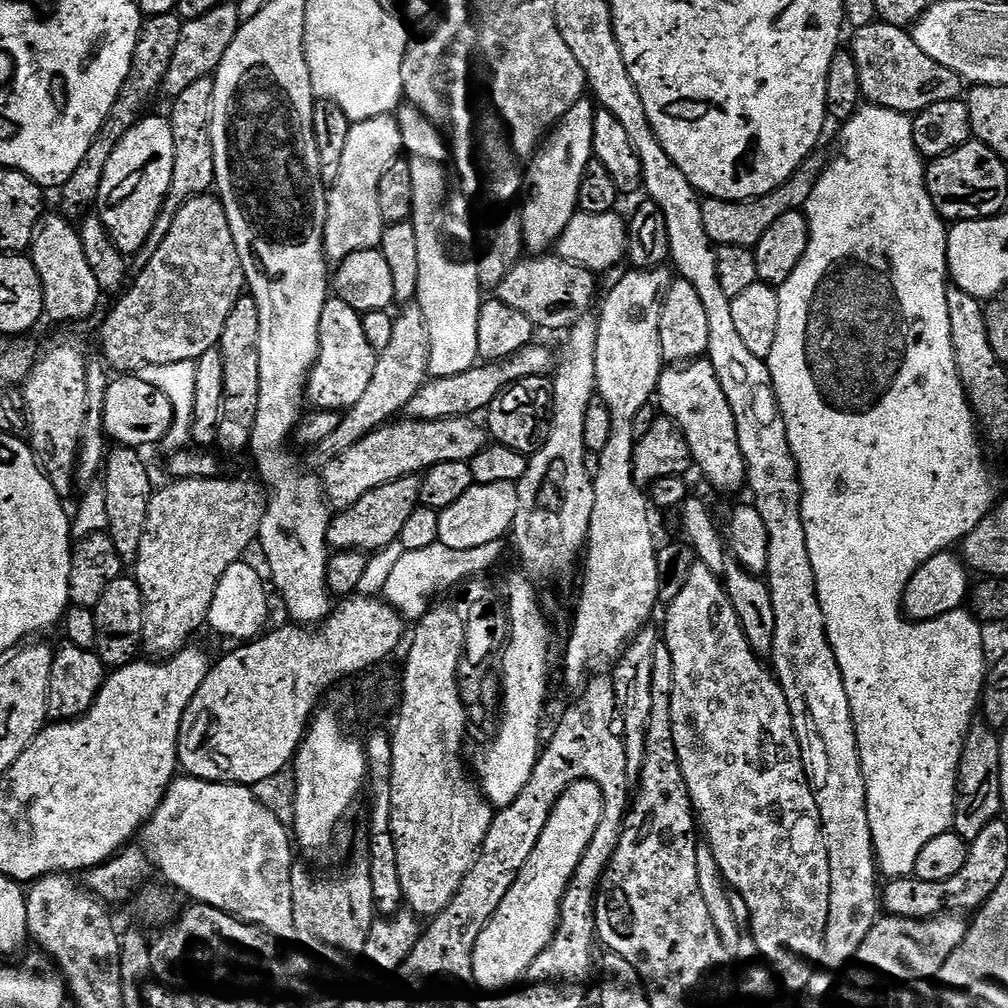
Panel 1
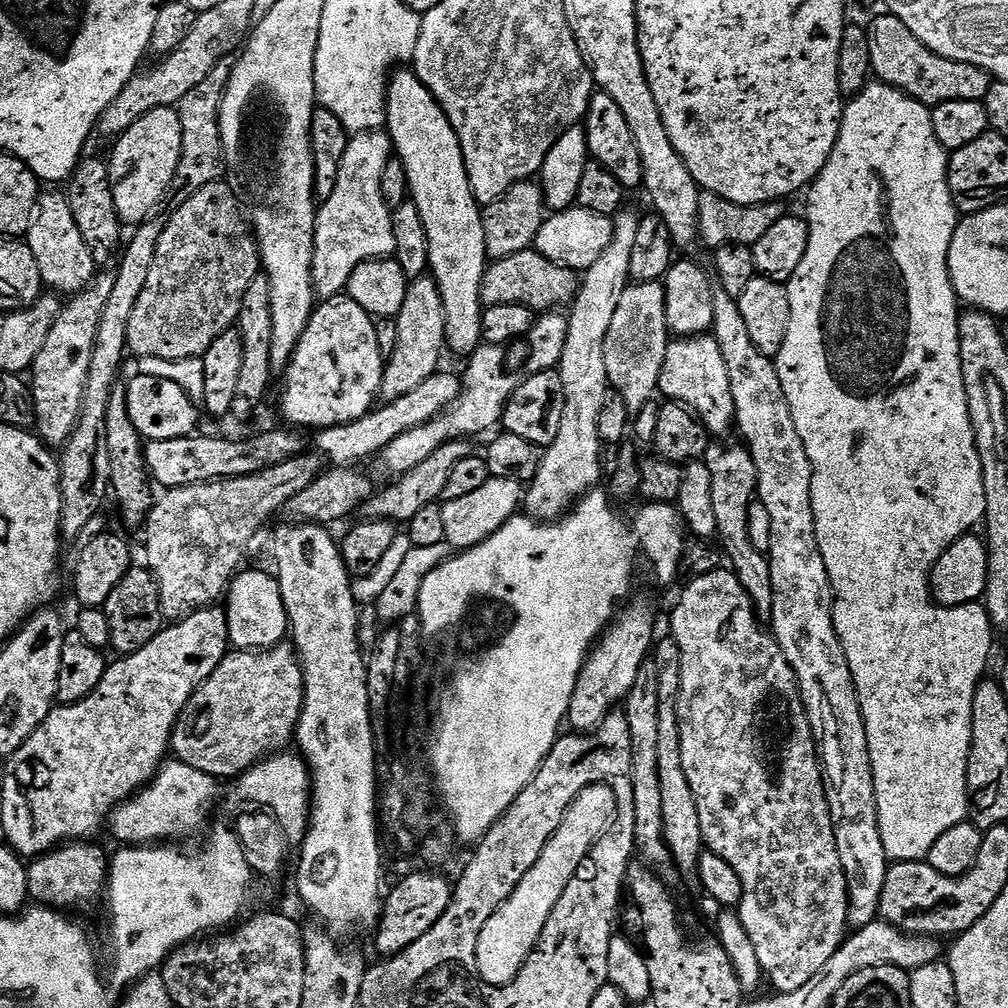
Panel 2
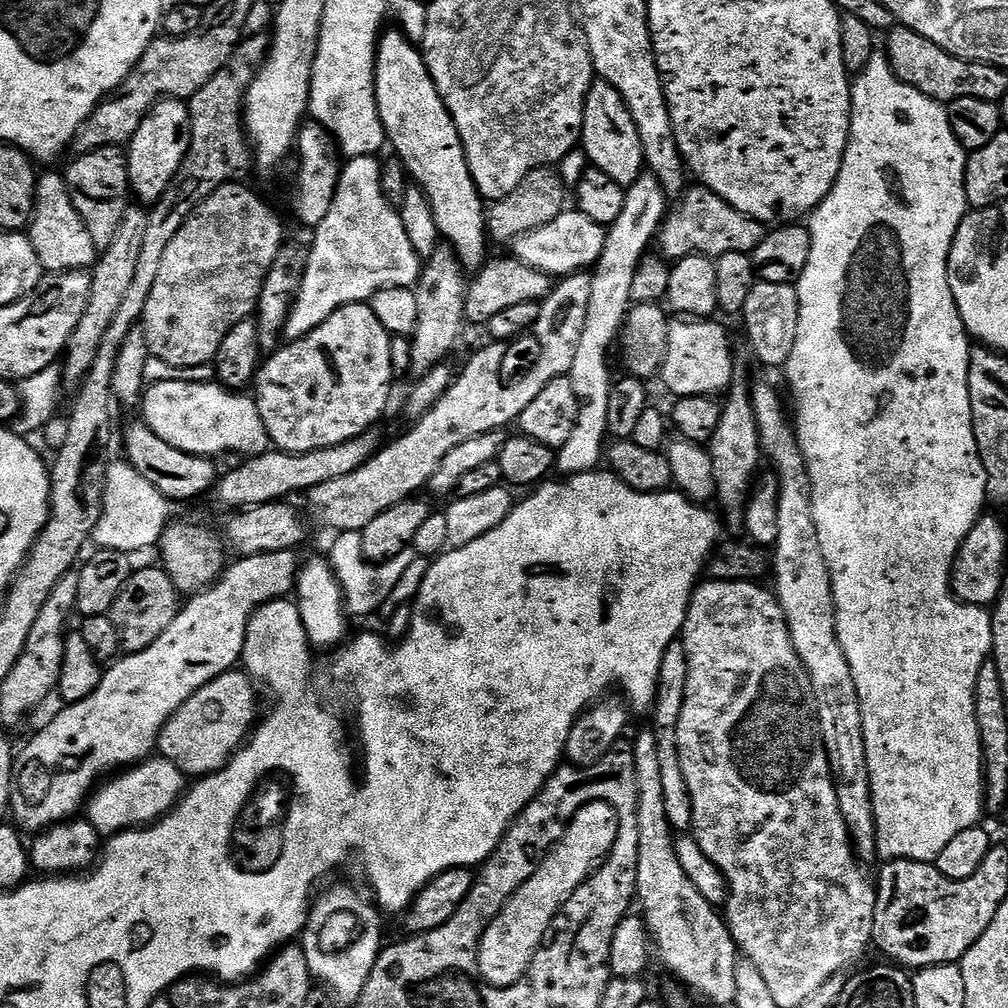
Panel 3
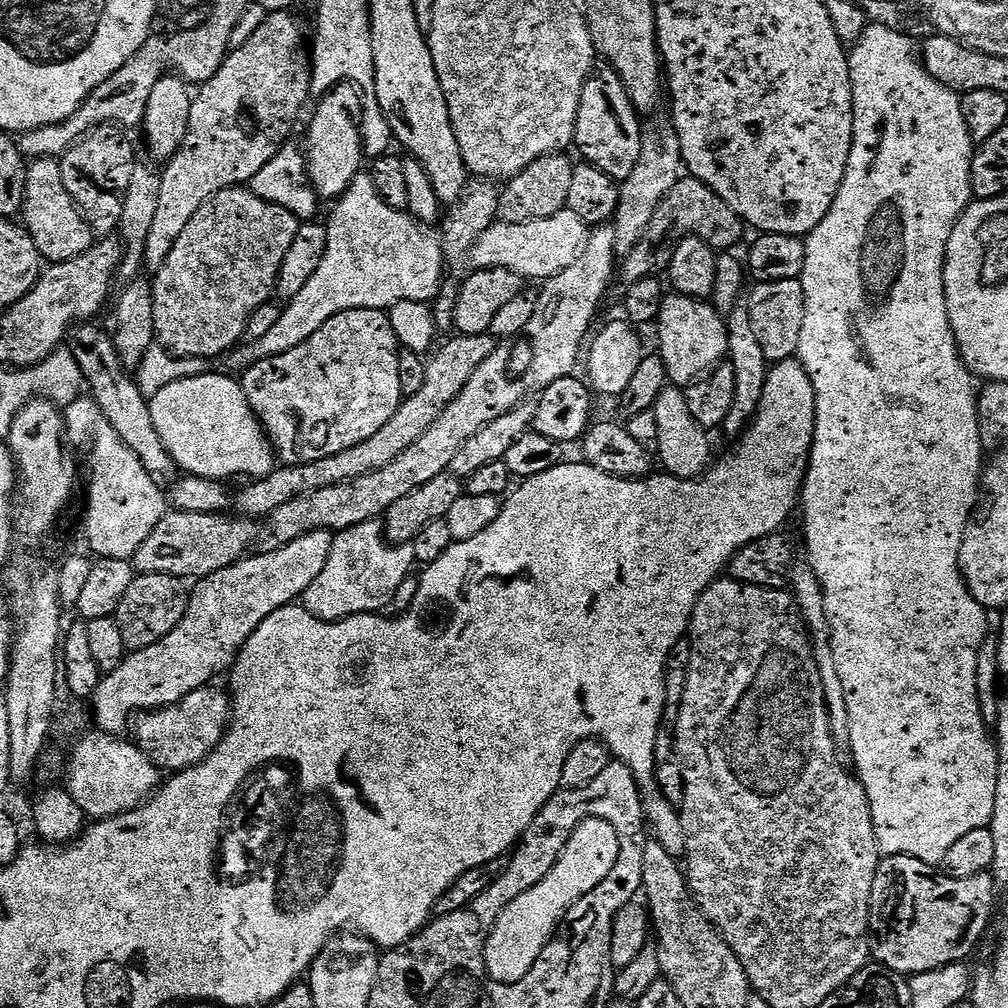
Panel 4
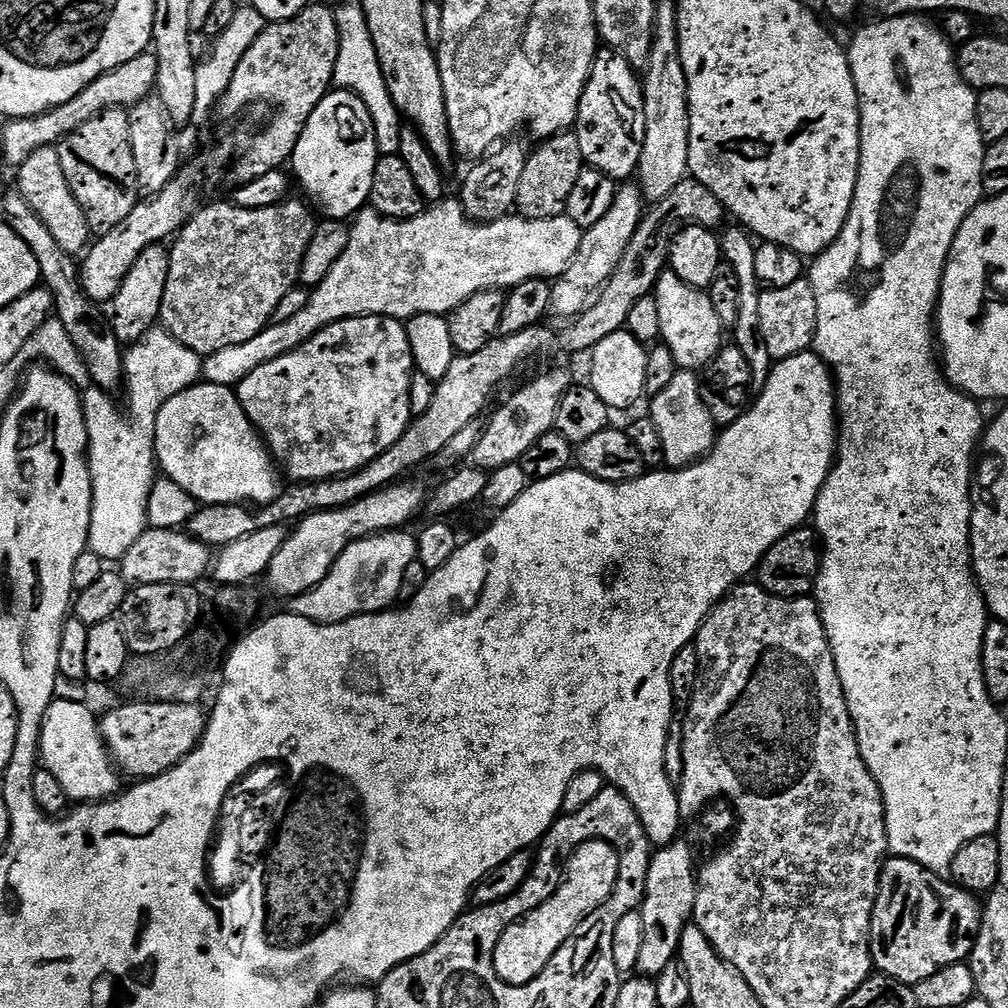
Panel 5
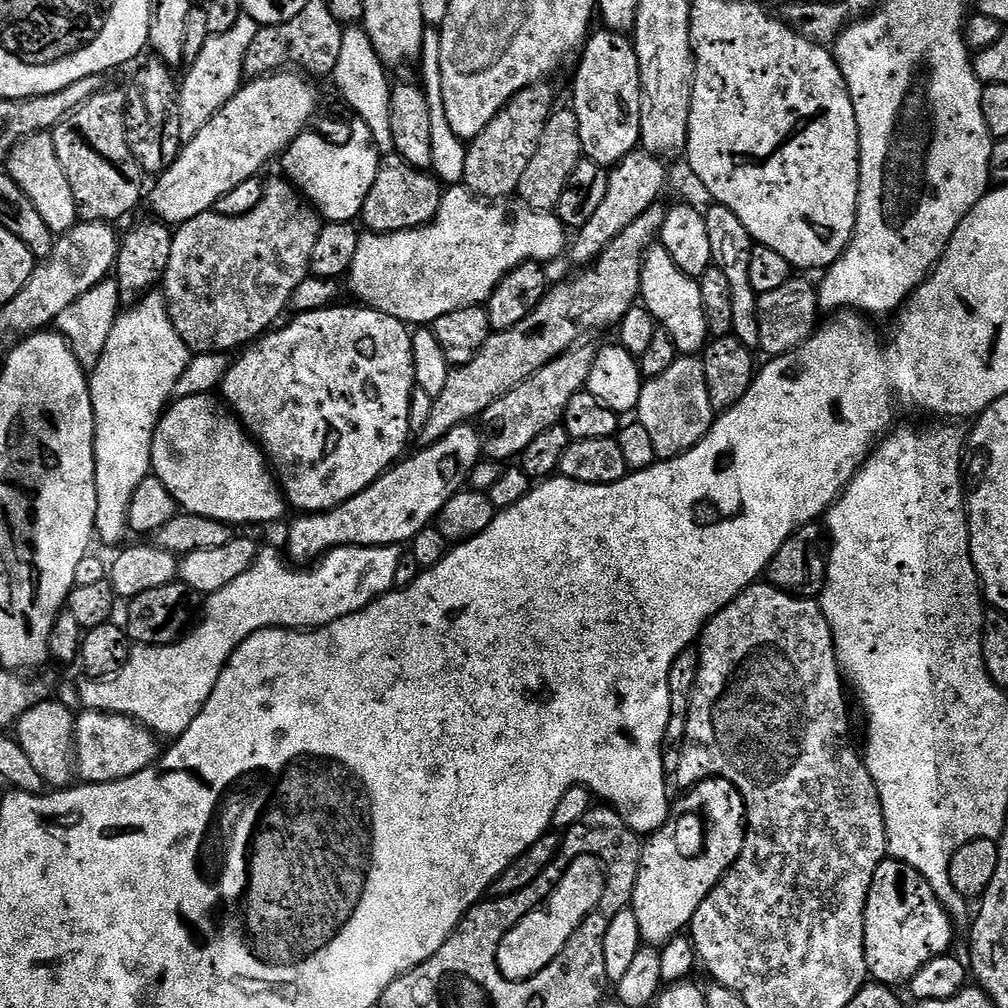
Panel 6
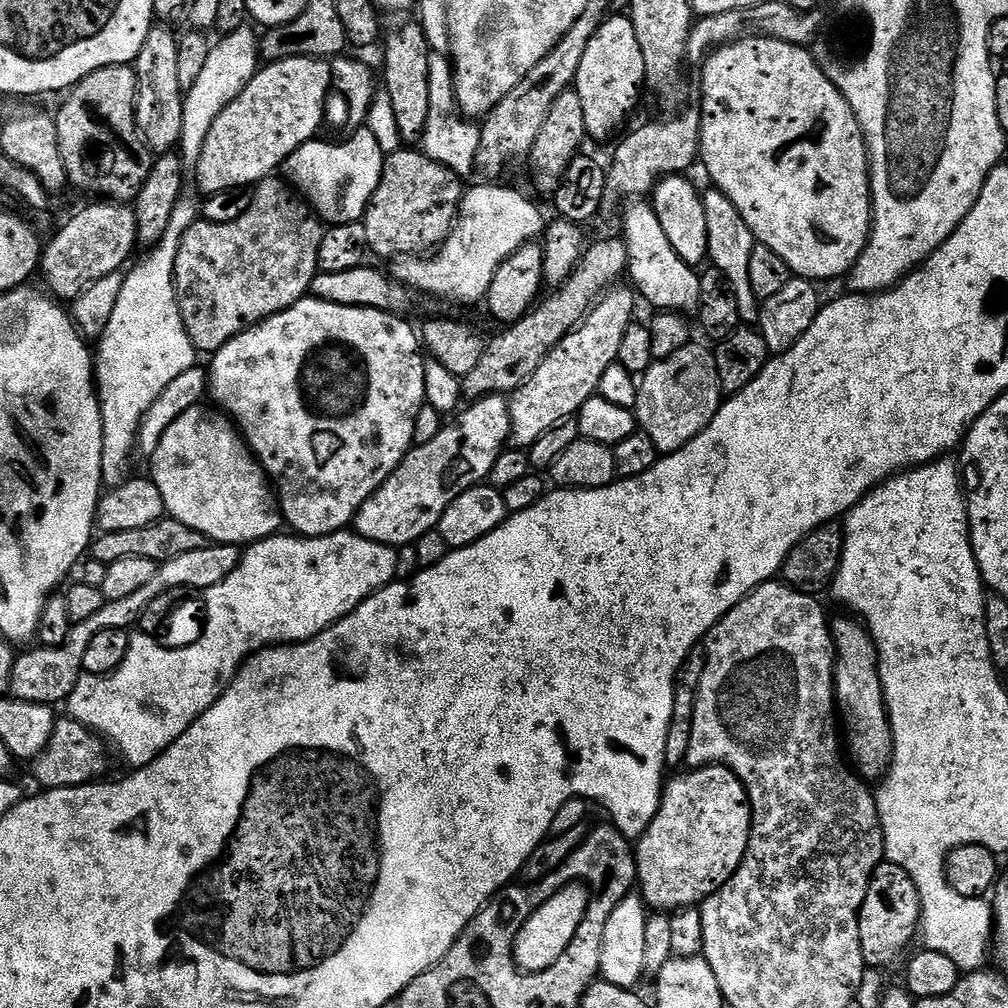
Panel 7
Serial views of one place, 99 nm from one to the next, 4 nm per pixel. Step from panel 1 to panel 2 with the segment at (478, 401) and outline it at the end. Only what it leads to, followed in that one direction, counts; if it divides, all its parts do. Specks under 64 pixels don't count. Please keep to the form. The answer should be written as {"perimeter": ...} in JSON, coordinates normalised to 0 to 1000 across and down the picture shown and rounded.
{"perimeter":[[[436,367],[423,379],[419,379],[408,391],[397,393],[393,397],[370,404],[368,409],[363,410],[346,421],[336,421],[334,425],[322,425],[313,434],[312,444],[326,461],[335,464],[356,461],[356,456],[365,456],[368,452],[376,453],[381,445],[387,442],[393,435],[413,424],[427,420],[429,416],[443,409],[449,402],[455,400],[458,390],[458,377],[455,372],[448,369]]]}

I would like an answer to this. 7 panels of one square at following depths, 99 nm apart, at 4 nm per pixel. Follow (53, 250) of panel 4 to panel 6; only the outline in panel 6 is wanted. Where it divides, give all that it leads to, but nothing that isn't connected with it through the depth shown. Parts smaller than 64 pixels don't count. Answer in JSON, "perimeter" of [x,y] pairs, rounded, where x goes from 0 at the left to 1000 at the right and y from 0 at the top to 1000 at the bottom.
{"perimeter":[[[39,131],[16,143],[8,155],[6,170],[10,177],[14,177],[14,181],[18,181],[18,185],[22,185],[53,232],[69,228],[77,221],[79,213],[73,200],[73,188],[69,188],[65,169],[62,169],[62,161],[58,161],[58,149],[54,149],[51,131]]]}

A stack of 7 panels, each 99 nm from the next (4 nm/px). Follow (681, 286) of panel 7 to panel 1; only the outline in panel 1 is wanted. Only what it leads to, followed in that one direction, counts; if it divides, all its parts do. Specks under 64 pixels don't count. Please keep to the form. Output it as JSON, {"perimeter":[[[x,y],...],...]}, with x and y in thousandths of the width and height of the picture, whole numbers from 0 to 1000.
{"perimeter":[[[695,355],[680,360],[678,363],[664,364],[655,372],[655,384],[653,386],[653,405],[660,413],[666,413],[675,422],[683,440],[687,443],[687,452],[689,459],[694,460],[698,472],[710,484],[738,484],[742,475],[742,460],[738,457],[738,450],[732,427],[730,426],[730,412],[725,399],[718,386],[718,380],[710,370],[705,356]]]}

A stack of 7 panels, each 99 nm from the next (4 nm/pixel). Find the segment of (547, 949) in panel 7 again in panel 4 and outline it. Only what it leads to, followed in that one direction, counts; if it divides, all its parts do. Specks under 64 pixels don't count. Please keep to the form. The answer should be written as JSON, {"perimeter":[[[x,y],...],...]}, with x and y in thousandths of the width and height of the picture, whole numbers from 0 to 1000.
{"perimeter":[[[597,812],[578,813],[562,835],[550,863],[546,863],[534,879],[526,879],[526,883],[514,887],[514,891],[510,891],[492,913],[480,939],[480,957],[485,973],[512,976],[522,970],[540,939],[552,928],[554,919],[559,918],[564,903],[578,889],[585,887],[585,883],[589,883],[605,863],[609,863],[609,855],[613,855],[613,827],[609,827],[609,819]]]}

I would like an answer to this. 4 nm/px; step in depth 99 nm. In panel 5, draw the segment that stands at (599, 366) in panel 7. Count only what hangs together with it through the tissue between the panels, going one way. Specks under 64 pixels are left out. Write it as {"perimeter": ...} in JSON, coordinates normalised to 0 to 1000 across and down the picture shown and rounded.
{"perimeter":[[[552,365],[541,373],[532,373],[521,385],[516,385],[488,414],[484,422],[475,426],[472,440],[468,443],[466,460],[479,468],[494,466],[494,462],[506,462],[515,458],[525,442],[530,442],[538,431],[549,428],[552,424],[554,399],[568,384],[569,377],[560,365]]]}

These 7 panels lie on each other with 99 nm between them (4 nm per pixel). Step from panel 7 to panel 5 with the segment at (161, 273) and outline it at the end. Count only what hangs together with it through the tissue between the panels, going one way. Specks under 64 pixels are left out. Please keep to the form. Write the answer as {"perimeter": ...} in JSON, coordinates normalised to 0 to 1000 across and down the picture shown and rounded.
{"perimeter":[[[156,323],[148,327],[139,337],[126,342],[123,352],[122,388],[127,388],[127,413],[131,421],[139,429],[107,429],[107,397],[108,390],[97,384],[82,386],[83,418],[87,432],[87,465],[91,471],[91,509],[89,510],[89,526],[87,527],[86,547],[97,550],[104,558],[118,558],[129,542],[137,537],[139,531],[147,524],[145,514],[145,498],[149,492],[152,476],[157,472],[155,455],[155,412],[165,403],[173,391],[189,385],[200,373],[200,355],[192,347],[181,343],[162,324]]]}

